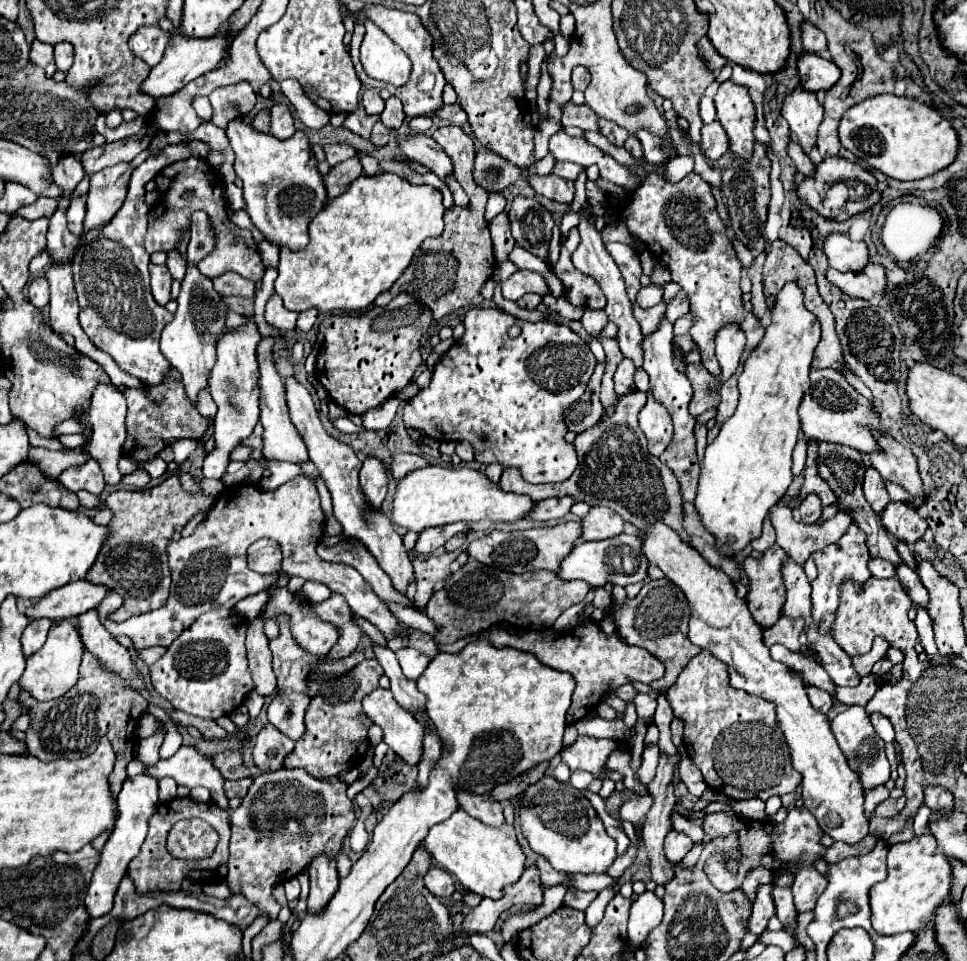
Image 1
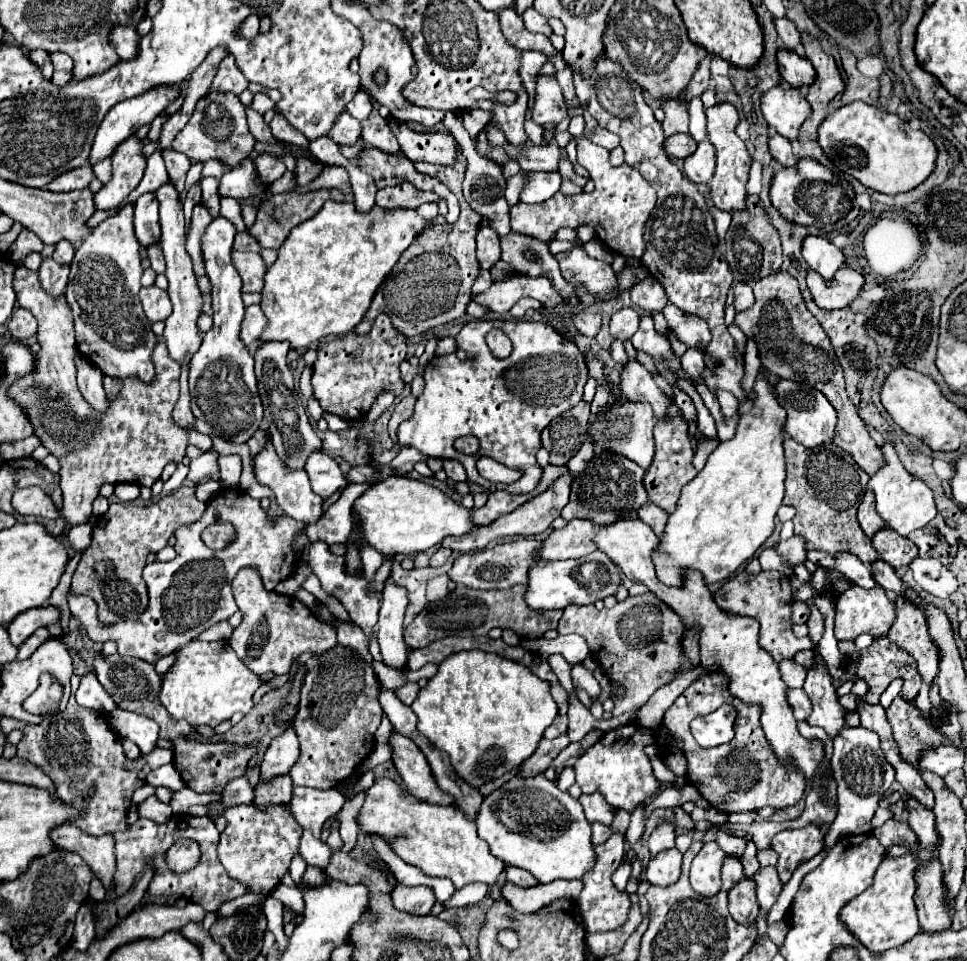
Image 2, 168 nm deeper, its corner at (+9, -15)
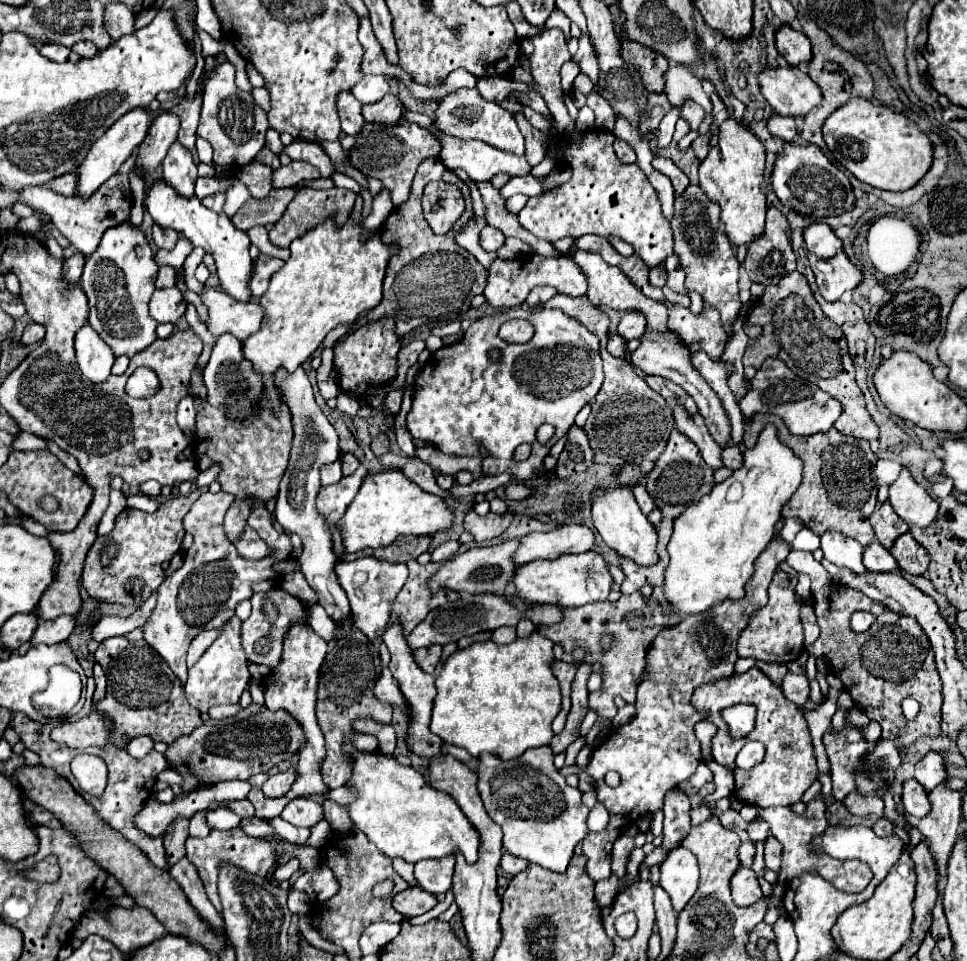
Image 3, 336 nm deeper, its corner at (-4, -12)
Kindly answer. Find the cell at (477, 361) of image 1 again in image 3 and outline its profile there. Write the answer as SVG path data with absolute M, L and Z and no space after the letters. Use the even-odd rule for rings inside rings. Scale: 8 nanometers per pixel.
M515 307L477 319L461 341L431 353L415 381L407 427L415 439L429 441L447 455L477 457L481 445L487 449L483 461L485 475L511 473L521 481L541 479L541 465L549 449L567 433L581 407L597 395L601 383L599 339L593 333L557 309L531 313ZM507 319L527 319L535 327L533 339L527 343L503 341L499 327ZM493 347L501 349L503 355L497 363L489 361L487 355ZM543 423L555 427L555 435L547 445L535 441L535 431ZM521 443L533 447L527 461L513 459L513 451Z

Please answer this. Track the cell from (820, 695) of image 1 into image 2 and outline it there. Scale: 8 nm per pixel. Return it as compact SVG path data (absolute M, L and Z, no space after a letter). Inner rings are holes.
M788 688L786 690L786 700L792 706L796 720L806 720L806 716L810 714L810 700L806 698L804 690L802 688L794 688L794 690Z

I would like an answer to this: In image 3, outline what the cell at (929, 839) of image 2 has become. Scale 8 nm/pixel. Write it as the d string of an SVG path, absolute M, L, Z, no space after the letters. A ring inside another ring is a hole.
M907 779L903 783L903 807L907 813L915 815L915 817L925 817L931 811L931 801L927 791L923 789L923 785L919 785L915 779Z

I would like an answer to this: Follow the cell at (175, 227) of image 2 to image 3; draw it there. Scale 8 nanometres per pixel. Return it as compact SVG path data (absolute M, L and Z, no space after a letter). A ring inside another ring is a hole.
M173 143L165 161L163 161L163 179L171 185L181 197L195 197L195 181L197 181L197 165L191 159L191 153Z

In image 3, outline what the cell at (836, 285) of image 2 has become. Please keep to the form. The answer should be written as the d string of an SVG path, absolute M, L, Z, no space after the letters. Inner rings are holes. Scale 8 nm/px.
M837 253L831 259L809 255L809 265L815 273L819 293L827 301L839 301L845 291L853 291L863 281L863 273L851 263L845 253Z

